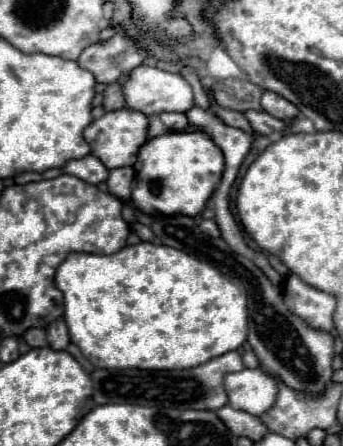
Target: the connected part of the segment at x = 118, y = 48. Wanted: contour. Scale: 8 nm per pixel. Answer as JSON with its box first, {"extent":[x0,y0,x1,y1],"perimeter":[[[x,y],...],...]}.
{"extent":[78,34,144,84],"perimeter":[[[116,34],[114,38],[88,46],[78,64],[84,70],[90,70],[98,84],[114,84],[122,74],[130,74],[132,68],[140,66],[144,52],[140,52],[130,38]]]}

